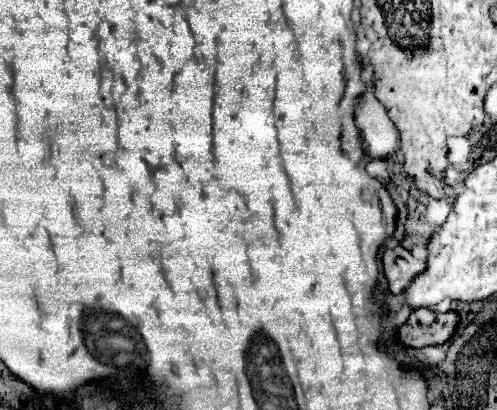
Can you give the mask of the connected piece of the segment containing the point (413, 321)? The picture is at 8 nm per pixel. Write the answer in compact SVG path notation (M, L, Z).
M414 309L410 319L400 327L398 337L404 345L426 347L446 343L458 325L458 313L436 313L430 309Z

